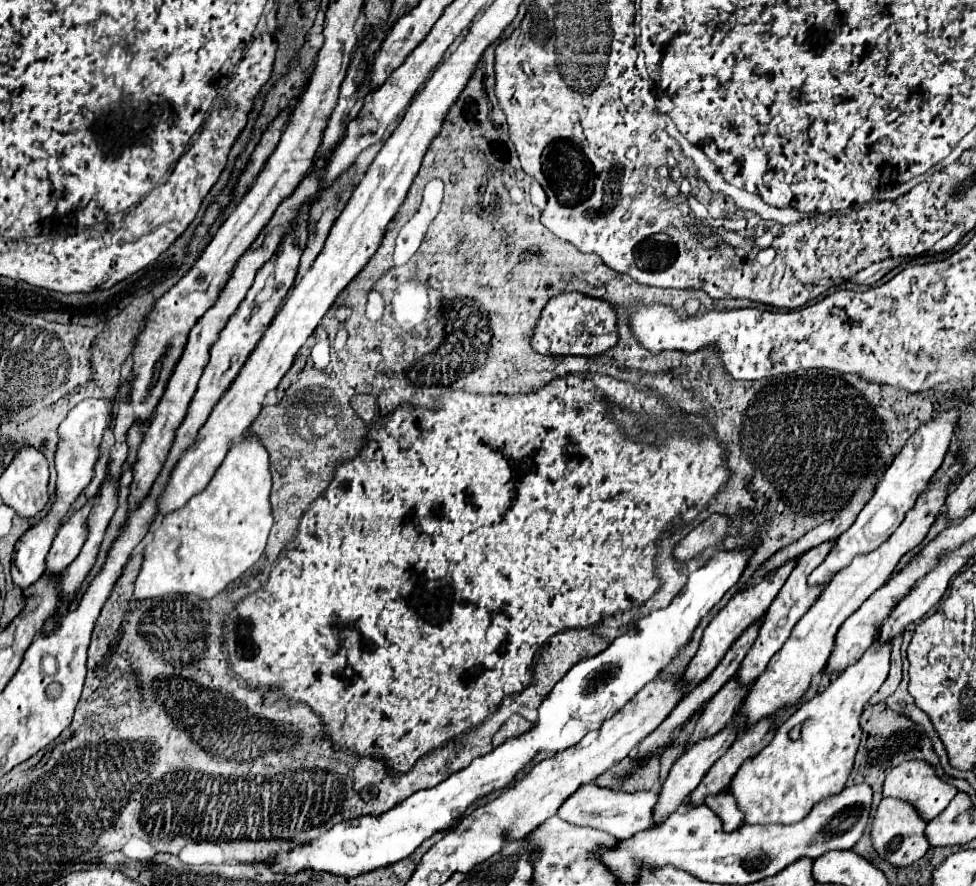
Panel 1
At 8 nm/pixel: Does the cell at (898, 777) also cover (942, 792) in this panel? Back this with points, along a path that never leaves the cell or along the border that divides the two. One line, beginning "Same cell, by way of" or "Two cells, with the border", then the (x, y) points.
Same cell, by way of (896, 782)

